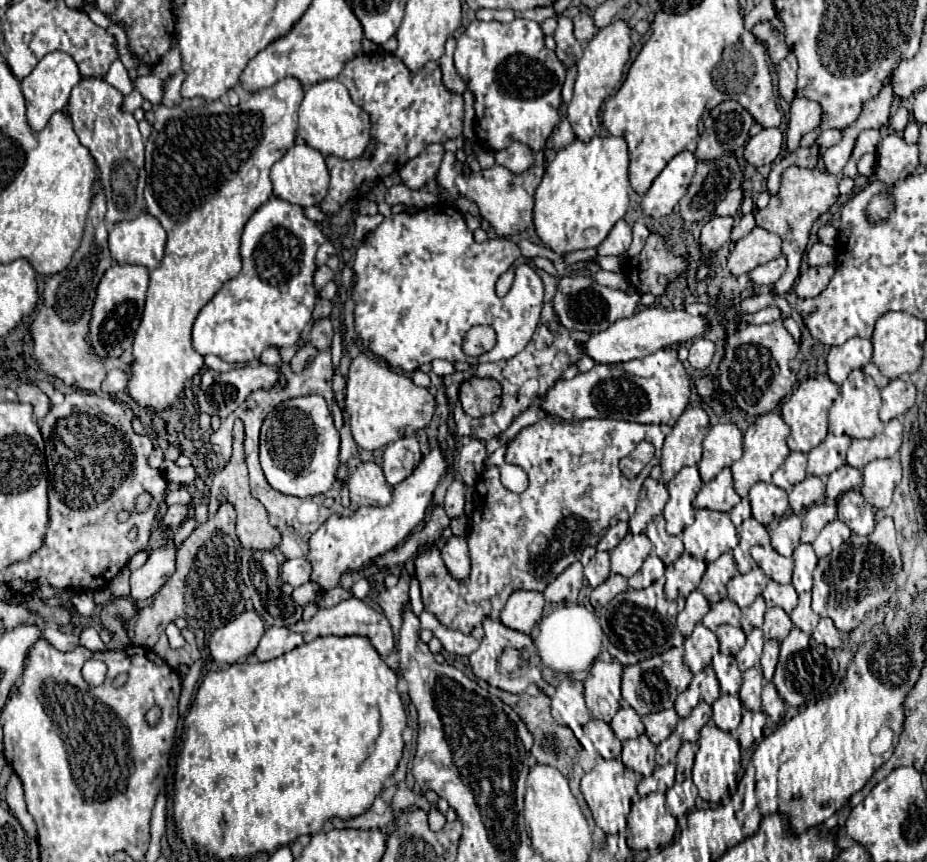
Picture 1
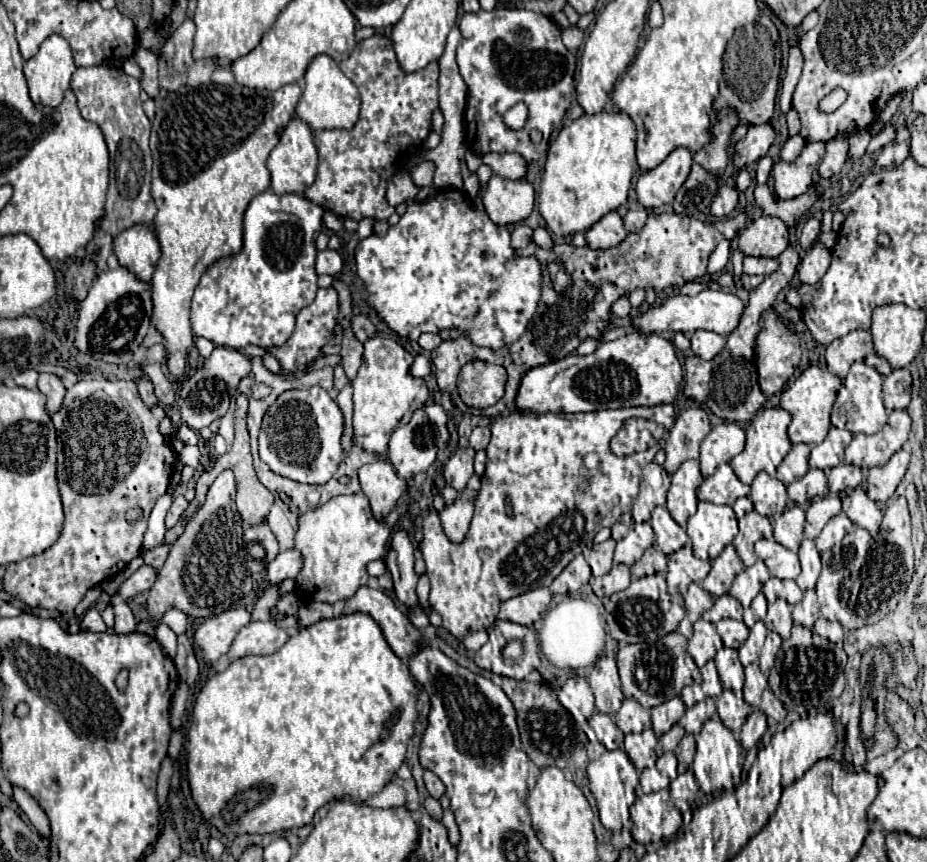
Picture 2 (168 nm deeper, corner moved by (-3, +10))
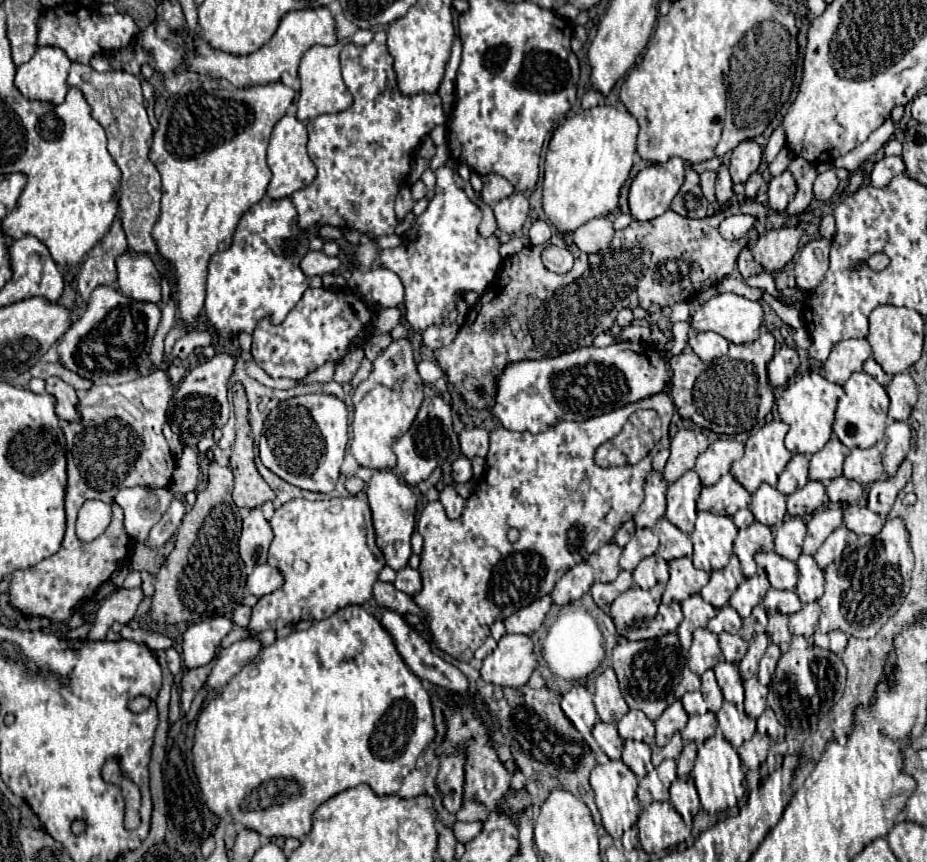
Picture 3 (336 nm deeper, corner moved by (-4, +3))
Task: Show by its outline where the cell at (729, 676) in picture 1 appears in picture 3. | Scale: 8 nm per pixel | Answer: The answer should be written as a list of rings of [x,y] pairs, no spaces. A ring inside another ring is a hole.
[[[719,662],[715,668],[717,684],[721,686],[723,698],[727,702],[733,702],[735,706],[743,706],[743,682],[737,670],[737,664],[731,662]]]

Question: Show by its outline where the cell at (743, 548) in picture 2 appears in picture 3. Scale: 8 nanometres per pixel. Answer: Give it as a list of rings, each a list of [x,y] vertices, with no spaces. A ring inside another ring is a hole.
[[[753,522],[749,528],[741,530],[735,538],[735,554],[747,578],[751,578],[757,570],[753,556],[757,552],[771,552],[771,550],[773,550],[773,532],[765,524]]]

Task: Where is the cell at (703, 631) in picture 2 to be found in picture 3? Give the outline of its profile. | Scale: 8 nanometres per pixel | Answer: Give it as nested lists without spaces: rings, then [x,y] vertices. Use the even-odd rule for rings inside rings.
[[[697,628],[693,632],[693,644],[689,654],[689,670],[693,670],[695,674],[701,676],[705,670],[715,668],[723,658],[717,634],[709,632],[707,628]]]

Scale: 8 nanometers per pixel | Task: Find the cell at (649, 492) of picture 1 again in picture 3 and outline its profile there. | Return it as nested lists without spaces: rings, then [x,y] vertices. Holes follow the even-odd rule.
[[[651,470],[645,482],[645,500],[639,506],[637,514],[633,516],[639,528],[653,528],[657,520],[665,514],[665,492],[667,492],[667,482],[663,474]]]

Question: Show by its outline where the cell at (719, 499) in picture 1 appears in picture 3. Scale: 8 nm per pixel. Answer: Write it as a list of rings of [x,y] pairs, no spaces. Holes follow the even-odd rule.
[[[723,474],[717,484],[705,486],[701,490],[697,510],[733,516],[737,510],[747,508],[749,502],[751,502],[751,494],[731,474]]]

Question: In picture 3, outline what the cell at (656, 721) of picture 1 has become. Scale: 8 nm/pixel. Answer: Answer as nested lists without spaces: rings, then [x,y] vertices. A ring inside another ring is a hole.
[[[673,702],[673,706],[669,706],[657,720],[655,720],[655,728],[657,728],[657,746],[665,746],[669,742],[669,738],[675,732],[681,732],[687,724],[687,712],[683,710],[681,702]]]

